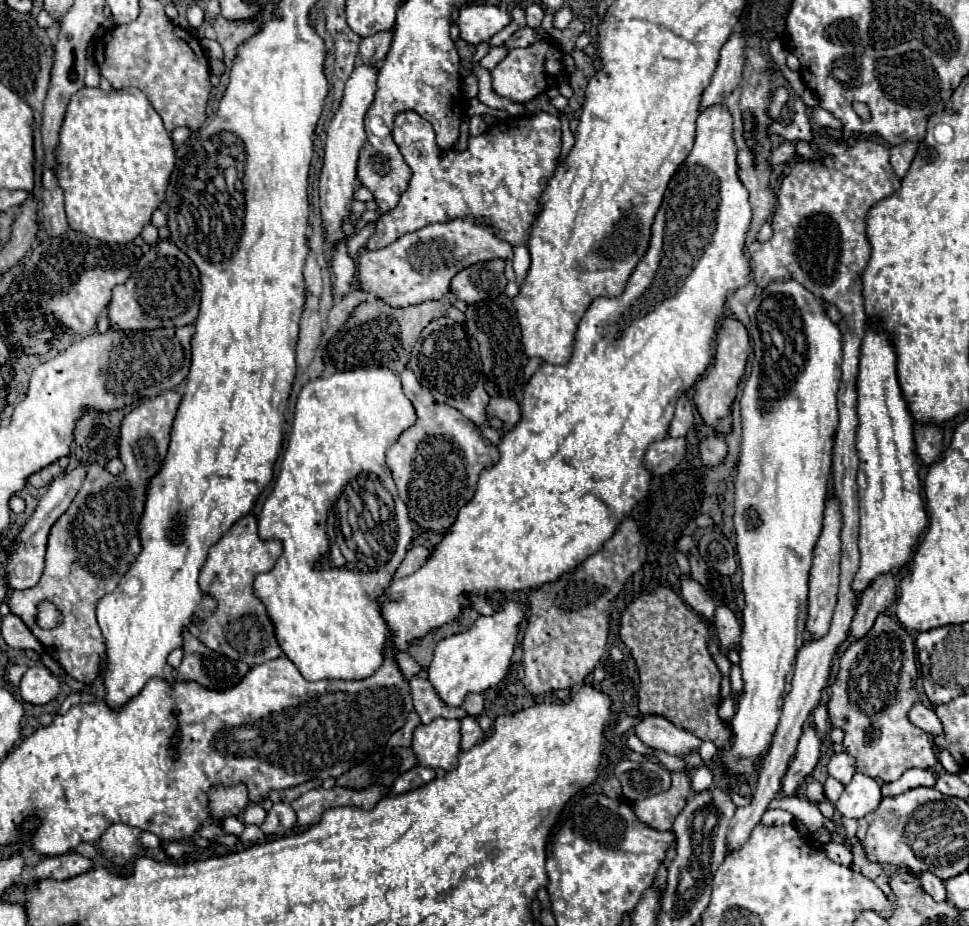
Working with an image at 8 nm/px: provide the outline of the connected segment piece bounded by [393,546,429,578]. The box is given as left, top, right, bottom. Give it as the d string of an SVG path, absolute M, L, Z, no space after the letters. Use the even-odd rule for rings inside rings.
M415 546L407 552L407 556L403 558L403 562L399 564L397 572L393 578L403 578L403 576L409 576L413 574L417 568L421 568L425 564L425 560L429 558L429 550L423 548L423 546Z

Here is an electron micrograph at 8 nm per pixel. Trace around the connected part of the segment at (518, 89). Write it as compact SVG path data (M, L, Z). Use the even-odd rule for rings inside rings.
M541 38L541 40L533 42L531 46L511 50L491 72L491 82L493 82L493 90L499 96L525 104L525 102L531 102L533 98L537 98L539 94L547 92L551 86L557 86L557 82L563 76L567 76L567 70L563 64L563 50L559 48L557 42Z

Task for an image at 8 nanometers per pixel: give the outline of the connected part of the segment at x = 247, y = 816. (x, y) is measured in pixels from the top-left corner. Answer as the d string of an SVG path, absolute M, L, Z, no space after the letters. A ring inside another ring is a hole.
M249 804L247 810L245 810L245 814L243 814L243 822L259 826L259 824L263 824L265 816L267 816L267 812L259 804Z

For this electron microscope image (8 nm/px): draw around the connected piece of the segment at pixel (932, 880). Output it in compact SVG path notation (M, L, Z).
M921 872L917 878L919 878L923 890L925 890L933 900L943 902L943 900L947 898L947 894L945 894L945 886L943 886L941 878L937 878L937 876L931 874L931 872Z

